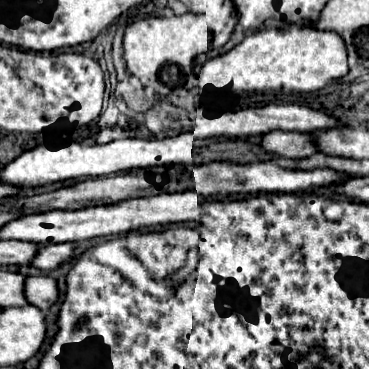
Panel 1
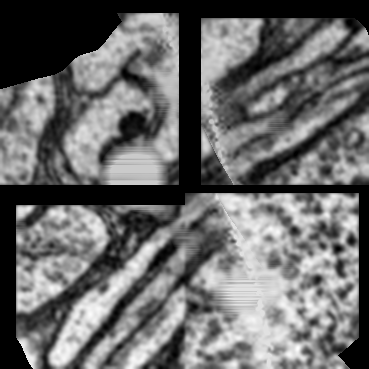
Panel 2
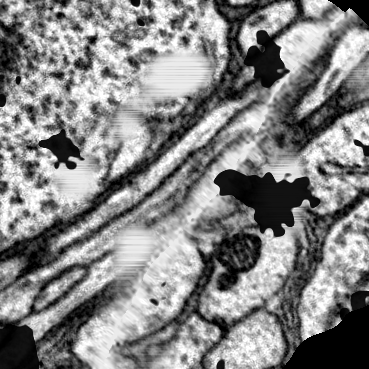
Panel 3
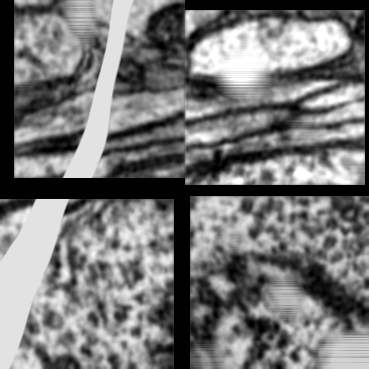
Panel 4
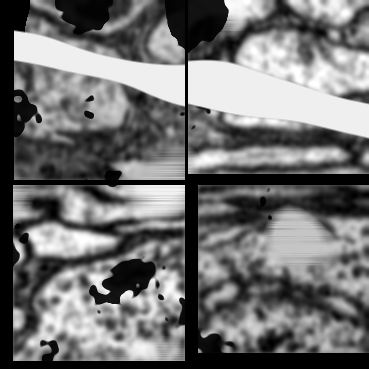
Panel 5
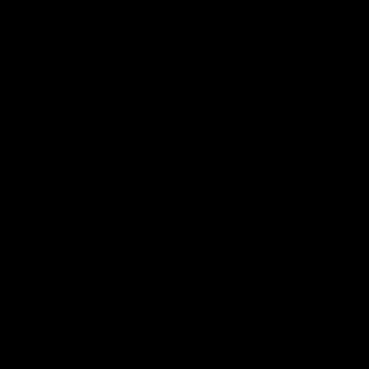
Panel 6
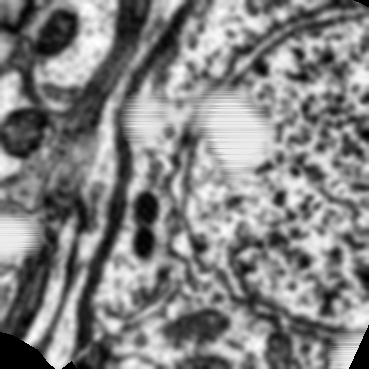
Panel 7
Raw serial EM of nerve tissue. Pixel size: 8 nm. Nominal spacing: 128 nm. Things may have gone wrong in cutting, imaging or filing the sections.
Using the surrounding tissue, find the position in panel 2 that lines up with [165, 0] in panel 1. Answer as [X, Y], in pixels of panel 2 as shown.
[68, 99]

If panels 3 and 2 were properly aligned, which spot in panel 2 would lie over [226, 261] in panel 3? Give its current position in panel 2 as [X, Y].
[132, 140]

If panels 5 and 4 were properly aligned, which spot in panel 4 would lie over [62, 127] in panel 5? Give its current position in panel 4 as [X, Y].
[19, 79]

